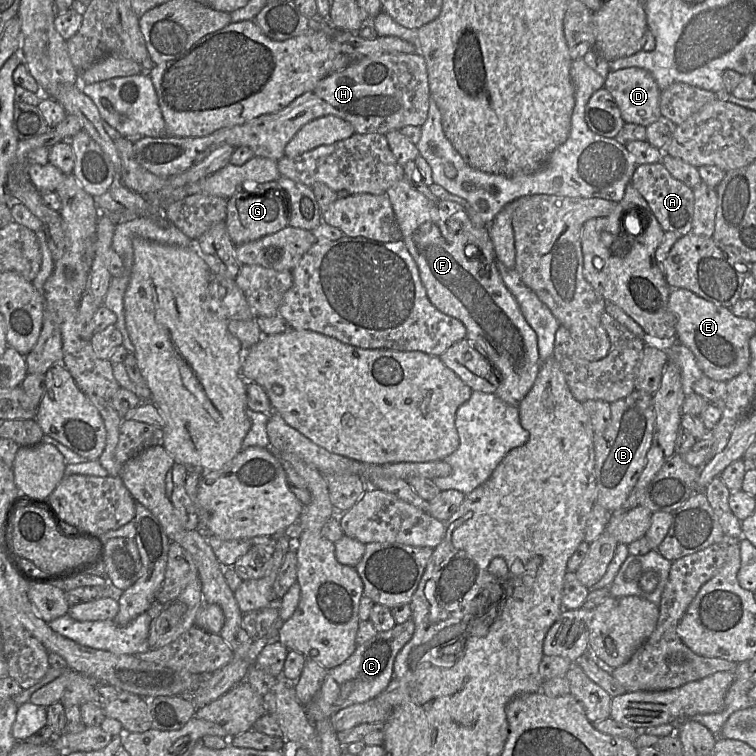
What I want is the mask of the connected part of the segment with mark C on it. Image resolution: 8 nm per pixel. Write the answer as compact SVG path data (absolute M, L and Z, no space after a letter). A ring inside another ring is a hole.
M410 618L402 624L396 624L389 631L378 632L369 641L358 645L344 663L328 670L318 694L304 708L308 719L313 723L331 718L343 708L364 703L381 694L394 678L394 662L397 654L411 640L414 631L414 621Z

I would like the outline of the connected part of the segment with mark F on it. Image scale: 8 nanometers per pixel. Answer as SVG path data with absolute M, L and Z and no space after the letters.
M405 178L395 183L386 194L401 230L402 241L419 268L430 302L442 313L458 319L465 326L466 338L487 358L498 377L499 385L494 393L505 403L518 406L532 388L542 363L537 335L504 284L496 264L482 258L475 246L467 245L471 240L479 241L479 237L484 236L484 231L473 228L461 212L448 216L437 204L416 191Z

